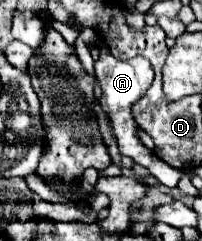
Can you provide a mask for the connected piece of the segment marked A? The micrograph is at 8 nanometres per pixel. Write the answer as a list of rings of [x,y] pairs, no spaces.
[[[102,42],[100,46],[100,58],[96,60],[94,64],[96,68],[96,78],[100,80],[100,86],[102,86],[102,98],[100,98],[100,104],[102,108],[110,114],[110,120],[114,124],[114,132],[116,132],[116,140],[118,140],[118,148],[120,148],[120,154],[122,156],[130,156],[134,162],[138,162],[140,166],[148,168],[152,176],[158,178],[160,184],[164,186],[170,186],[174,188],[182,176],[180,170],[168,166],[165,162],[162,162],[152,150],[148,150],[136,136],[136,122],[132,118],[132,104],[136,100],[140,100],[144,96],[144,90],[148,90],[148,86],[152,84],[152,78],[154,78],[154,70],[148,60],[142,56],[129,59],[129,61],[116,60],[112,54],[110,54],[110,48],[106,42]]]

